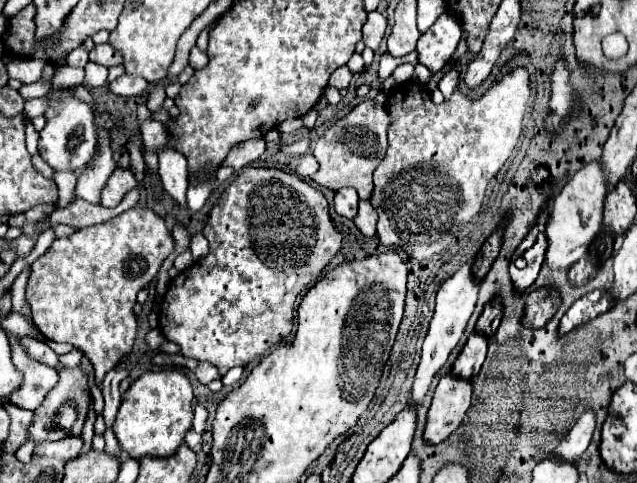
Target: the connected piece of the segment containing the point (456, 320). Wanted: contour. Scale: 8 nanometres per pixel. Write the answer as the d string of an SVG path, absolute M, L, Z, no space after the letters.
M466 262L466 264L462 264L462 268L454 276L450 276L438 288L436 312L434 312L434 318L430 322L430 330L426 334L424 346L422 346L422 360L420 360L420 366L418 366L418 372L416 372L416 380L414 380L414 386L412 386L412 398L410 398L412 404L416 404L416 406L422 404L422 398L428 392L432 376L442 368L442 364L448 360L450 352L458 344L458 340L460 340L460 336L462 336L462 332L466 328L468 318L474 312L476 298L478 298L478 286L480 286L480 282L478 282L478 278L472 272L470 262Z

